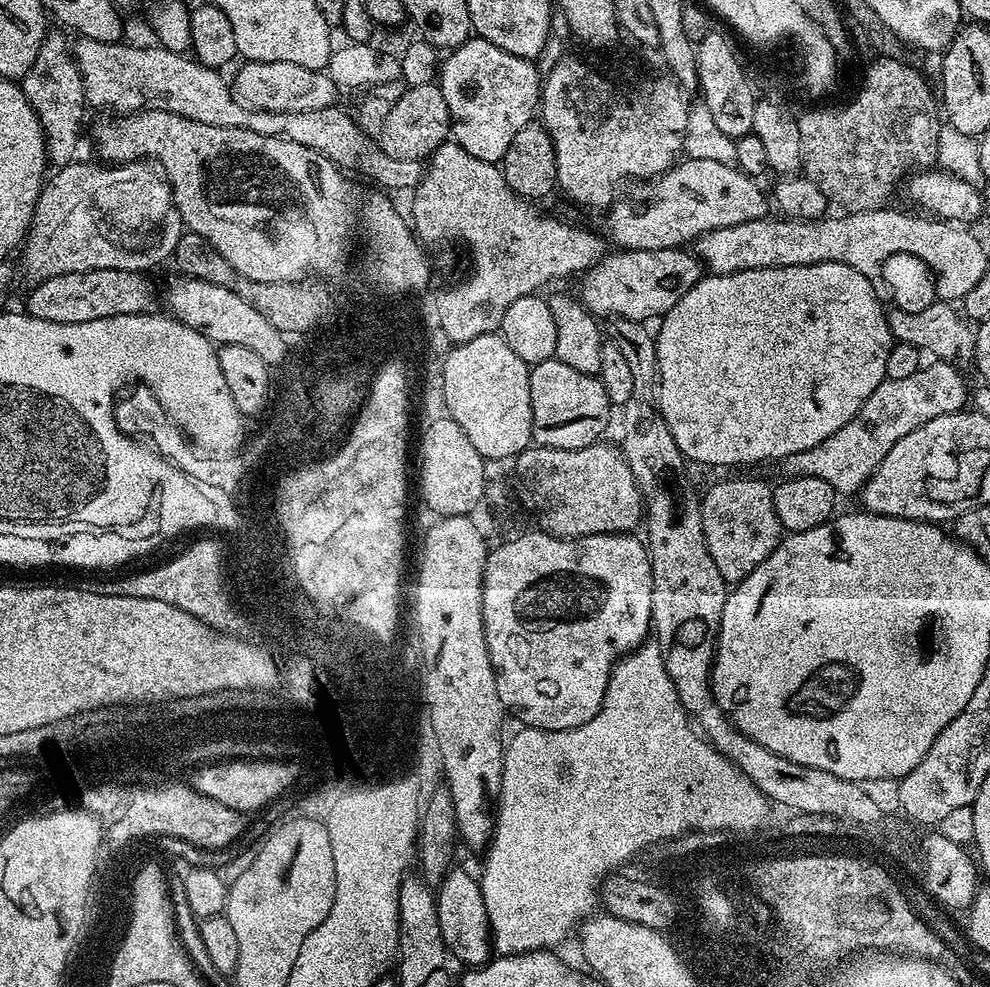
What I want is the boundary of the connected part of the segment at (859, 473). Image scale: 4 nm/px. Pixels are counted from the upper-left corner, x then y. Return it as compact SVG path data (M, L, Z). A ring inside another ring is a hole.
M947 362L931 363L925 363L907 378L885 378L878 390L862 402L858 414L842 426L842 430L834 430L826 442L818 442L818 446L810 446L810 450L802 450L802 454L786 457L782 462L785 473L788 476L822 478L822 482L830 482L838 494L859 493L874 470L878 470L882 458L890 454L898 438L906 438L910 430L918 430L918 426L930 422L930 418L938 418L947 412L959 412L965 407L968 388L960 373L963 371Z

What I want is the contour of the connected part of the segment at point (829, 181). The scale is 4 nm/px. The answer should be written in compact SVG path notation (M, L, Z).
M881 55L876 59L880 60L865 70L860 89L841 108L812 108L795 117L801 142L802 174L810 178L833 205L841 204L844 207L841 209L848 212L885 207L896 192L896 183L917 170L931 169L938 154L942 112L933 85L931 88L923 74L911 68L904 58Z

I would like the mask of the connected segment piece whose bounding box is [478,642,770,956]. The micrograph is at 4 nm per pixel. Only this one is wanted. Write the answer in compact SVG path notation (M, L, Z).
M644 642L639 648L635 648L633 652L628 653L626 656L621 656L617 660L614 667L612 667L612 673L608 676L608 689L604 695L604 701L600 707L600 712L594 714L594 718L590 718L590 722L586 722L582 726L572 728L571 730L562 730L561 732L547 732L541 728L529 728L527 726L519 729L521 732L516 732L512 736L512 741L507 741L506 747L503 749L503 764L501 766L502 782L500 783L500 790L498 793L498 807L494 812L494 827L492 830L492 839L486 849L486 855L484 860L484 873L479 873L478 879L480 881L480 889L482 890L482 898L486 902L486 914L488 915L488 925L492 927L492 946L493 949L501 956L517 956L523 952L543 952L545 950L555 949L555 944L560 944L568 935L572 932L572 927L579 925L593 915L591 911L592 906L592 888L596 886L597 877L601 876L605 870L610 873L615 873L616 860L621 860L625 856L629 856L633 849L640 848L641 844L646 844L650 840L656 840L657 837L670 836L672 833L684 831L685 828L692 828L696 826L698 831L707 834L713 834L713 832L756 832L760 826L768 820L768 807L770 807L770 801L767 797L761 793L758 786L754 786L754 782L749 778L737 764L732 764L726 757L718 751L714 745L712 745L697 729L694 727L693 721L690 719L687 712L684 711L682 702L678 698L678 690L674 690L674 682L670 682L670 674L666 674L666 666L664 665L664 659L660 653L660 648L655 642Z

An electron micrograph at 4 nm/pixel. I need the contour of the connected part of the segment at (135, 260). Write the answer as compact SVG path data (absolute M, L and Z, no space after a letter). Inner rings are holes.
M130 160L127 164L80 164L73 162L55 169L45 179L44 189L36 199L36 209L28 234L22 241L19 271L28 286L46 282L58 274L74 274L90 270L126 270L147 273L163 260L172 260L178 238L186 231L184 219L178 214L172 187L155 163Z

